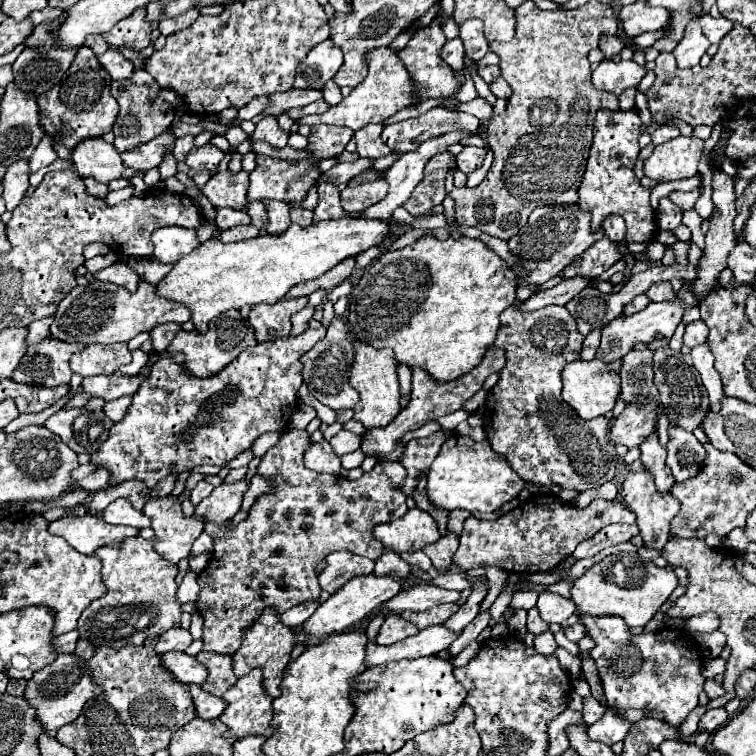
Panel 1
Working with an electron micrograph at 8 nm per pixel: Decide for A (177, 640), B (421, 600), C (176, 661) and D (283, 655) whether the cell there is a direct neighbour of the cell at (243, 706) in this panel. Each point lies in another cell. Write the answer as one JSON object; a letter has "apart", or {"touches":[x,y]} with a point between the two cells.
{"A":"apart","B":"apart","C":"apart","D":{"touches":[262,680]}}

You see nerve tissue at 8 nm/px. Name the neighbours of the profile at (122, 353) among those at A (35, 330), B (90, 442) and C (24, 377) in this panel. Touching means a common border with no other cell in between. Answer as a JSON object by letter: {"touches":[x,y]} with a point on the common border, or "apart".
{"A":"apart","B":"apart","C":{"touches":[71,357]}}

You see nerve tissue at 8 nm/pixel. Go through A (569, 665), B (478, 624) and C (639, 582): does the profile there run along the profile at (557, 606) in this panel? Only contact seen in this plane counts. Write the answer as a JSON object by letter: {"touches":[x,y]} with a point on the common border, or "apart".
{"A":"apart","B":"apart","C":{"touches":[574,604]}}

